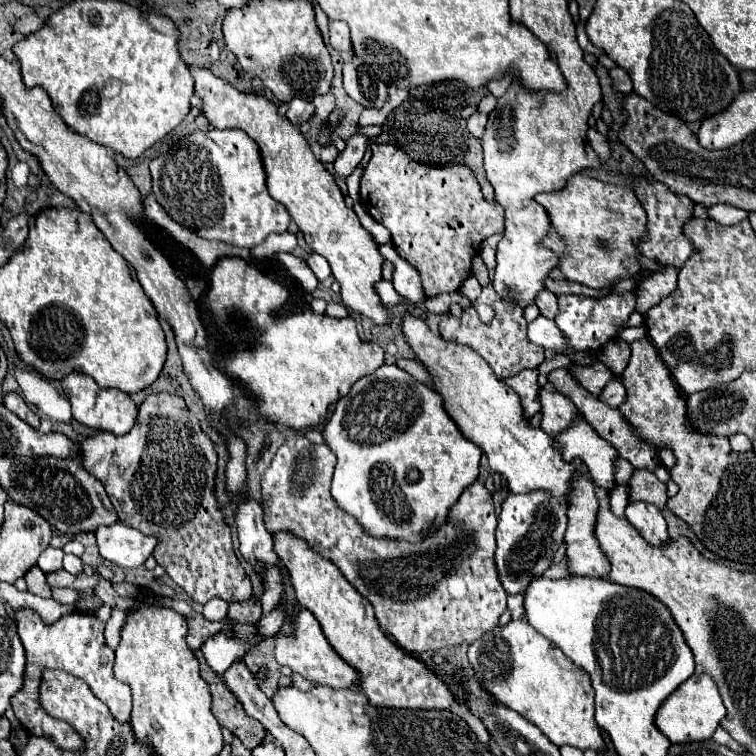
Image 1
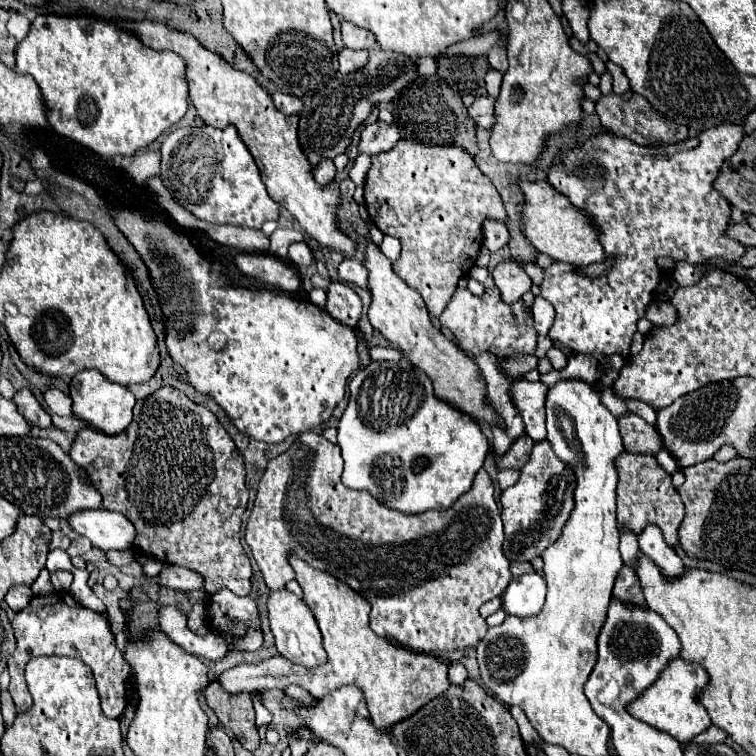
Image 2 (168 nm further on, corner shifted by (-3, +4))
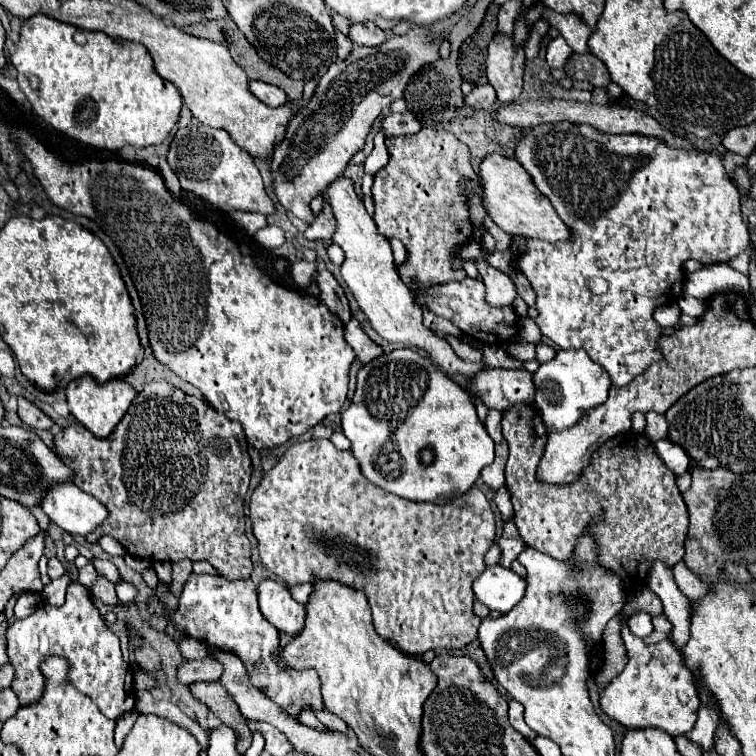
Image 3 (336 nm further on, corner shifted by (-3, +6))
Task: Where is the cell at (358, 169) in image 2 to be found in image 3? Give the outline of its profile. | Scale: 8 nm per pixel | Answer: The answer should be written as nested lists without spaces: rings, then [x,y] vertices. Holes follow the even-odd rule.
[[[377,133],[375,135],[375,147],[373,153],[365,159],[365,173],[367,175],[375,175],[377,171],[381,171],[389,161],[389,151],[385,147],[385,135]]]

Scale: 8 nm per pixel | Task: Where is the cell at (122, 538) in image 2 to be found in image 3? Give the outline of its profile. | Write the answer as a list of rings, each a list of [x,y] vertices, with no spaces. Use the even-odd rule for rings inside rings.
[[[69,481],[51,485],[39,505],[53,523],[71,535],[87,535],[107,517],[107,509],[95,497]]]

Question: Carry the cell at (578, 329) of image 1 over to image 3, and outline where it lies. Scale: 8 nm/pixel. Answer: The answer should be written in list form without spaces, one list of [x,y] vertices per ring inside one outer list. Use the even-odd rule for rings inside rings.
[[[557,121],[557,123],[543,123],[543,125],[535,125],[529,131],[525,131],[525,135],[521,139],[517,139],[515,143],[515,159],[523,165],[523,169],[531,175],[535,187],[539,187],[539,191],[551,201],[551,205],[555,207],[557,215],[565,221],[571,237],[567,241],[561,243],[547,243],[547,241],[535,241],[535,239],[525,239],[525,251],[517,257],[517,267],[519,271],[527,277],[527,281],[531,283],[537,301],[537,319],[535,323],[539,325],[541,333],[545,337],[549,337],[559,349],[585,349],[589,353],[589,357],[593,361],[597,361],[611,377],[611,383],[615,387],[623,387],[627,385],[631,379],[635,379],[637,375],[641,375],[643,371],[649,369],[651,363],[659,361],[659,357],[663,357],[657,341],[663,335],[663,327],[655,325],[653,319],[653,311],[659,305],[671,303],[675,299],[679,299],[683,295],[683,281],[685,281],[685,261],[695,259],[701,261],[703,265],[711,265],[711,263],[725,263],[731,257],[735,257],[739,251],[743,251],[749,245],[749,231],[747,231],[747,223],[741,217],[741,209],[739,209],[739,191],[735,187],[735,183],[727,177],[725,167],[723,167],[723,159],[715,153],[715,151],[705,151],[705,153],[697,153],[697,151],[681,151],[681,149],[671,149],[667,147],[663,141],[653,139],[653,137],[643,137],[643,135],[611,135],[611,133],[601,133],[591,125],[579,125],[579,123],[571,123],[571,121]],[[593,277],[603,279],[605,283],[593,283]]]

